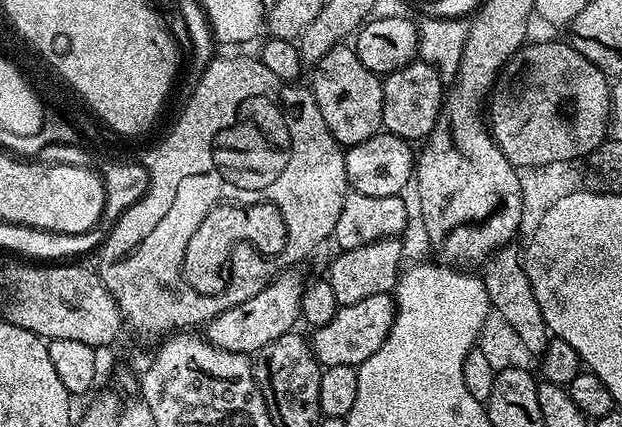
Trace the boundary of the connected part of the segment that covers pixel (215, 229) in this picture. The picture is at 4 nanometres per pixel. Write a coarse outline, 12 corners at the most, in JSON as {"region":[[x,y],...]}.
{"region":[[266,201],[207,213],[182,277],[203,295],[224,289],[232,250],[280,256],[288,229]]}

